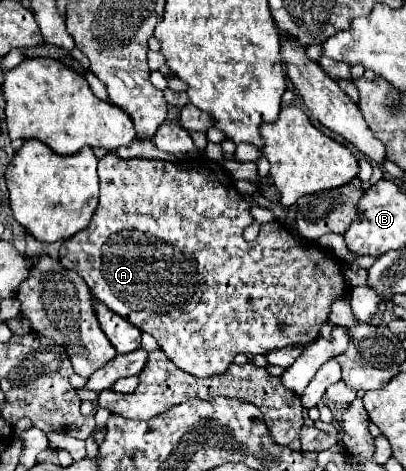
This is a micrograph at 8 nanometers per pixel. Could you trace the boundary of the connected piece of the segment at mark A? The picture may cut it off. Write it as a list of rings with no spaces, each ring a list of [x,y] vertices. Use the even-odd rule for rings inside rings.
[[[108,153],[106,157],[102,157],[98,161],[98,175],[100,175],[100,203],[94,211],[94,217],[86,229],[82,229],[80,233],[76,233],[74,237],[70,237],[68,241],[62,243],[60,263],[62,263],[62,267],[72,269],[78,275],[82,275],[82,279],[86,281],[86,285],[90,287],[92,295],[98,301],[102,301],[106,307],[110,307],[120,317],[128,319],[140,331],[150,333],[158,341],[160,349],[176,363],[176,367],[194,375],[194,377],[210,377],[210,375],[224,373],[238,353],[268,355],[270,351],[282,349],[286,345],[312,343],[320,335],[320,325],[328,319],[332,301],[348,295],[348,287],[342,277],[342,263],[336,257],[332,259],[332,255],[328,251],[322,251],[318,243],[308,243],[308,241],[298,243],[284,223],[278,223],[278,221],[264,223],[260,227],[260,235],[252,243],[246,243],[242,237],[242,231],[254,221],[250,207],[248,207],[246,199],[242,195],[238,195],[238,189],[234,189],[234,181],[228,175],[228,171],[220,163],[216,163],[208,157],[192,157],[186,161],[170,163],[170,161],[140,159],[140,157],[122,159],[116,153]],[[282,323],[286,325],[284,331],[280,329]]]

